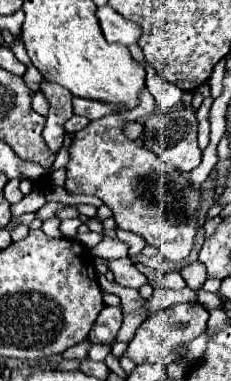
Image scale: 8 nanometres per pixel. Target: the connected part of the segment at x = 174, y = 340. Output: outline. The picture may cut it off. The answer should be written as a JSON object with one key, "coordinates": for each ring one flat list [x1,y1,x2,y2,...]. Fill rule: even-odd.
{"coordinates":[[175,303,167,309,155,311,139,325,135,337,127,345,125,357,131,357,137,365,141,365,141,363,165,363,165,365,169,365,173,361,179,361,177,347,199,337,207,329,207,325,205,325,207,319,209,319,209,311,201,303]]}

